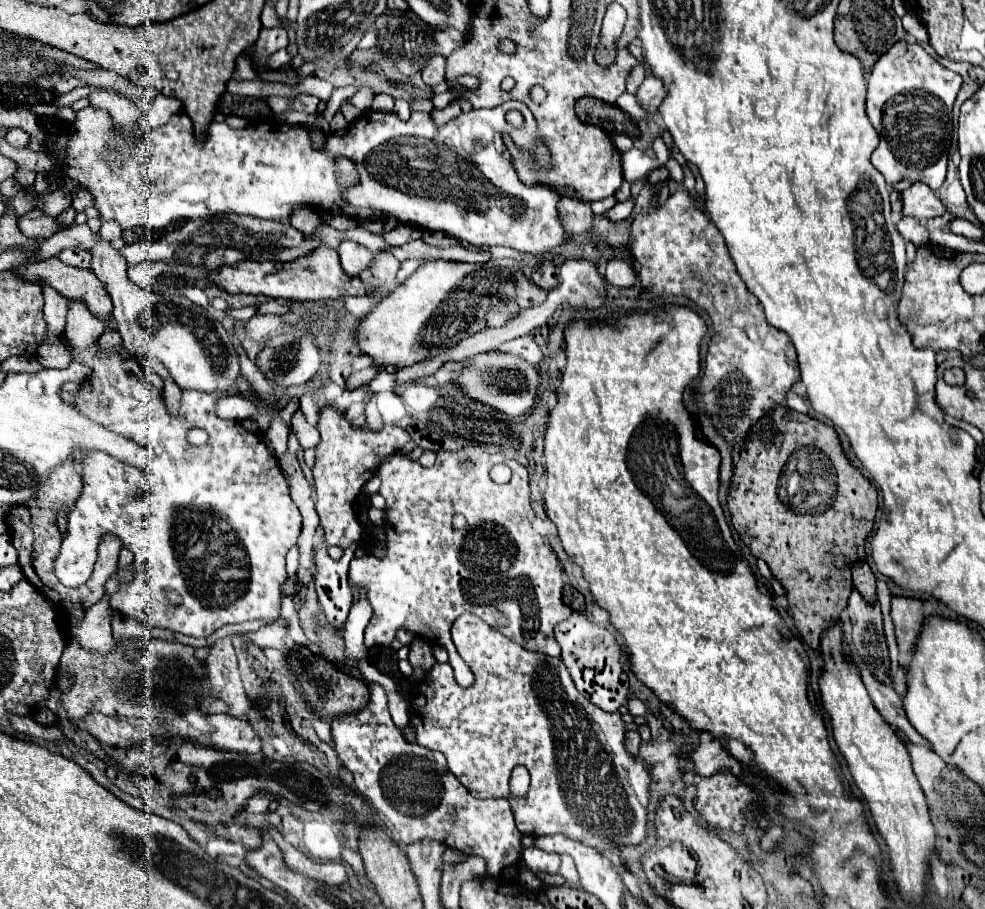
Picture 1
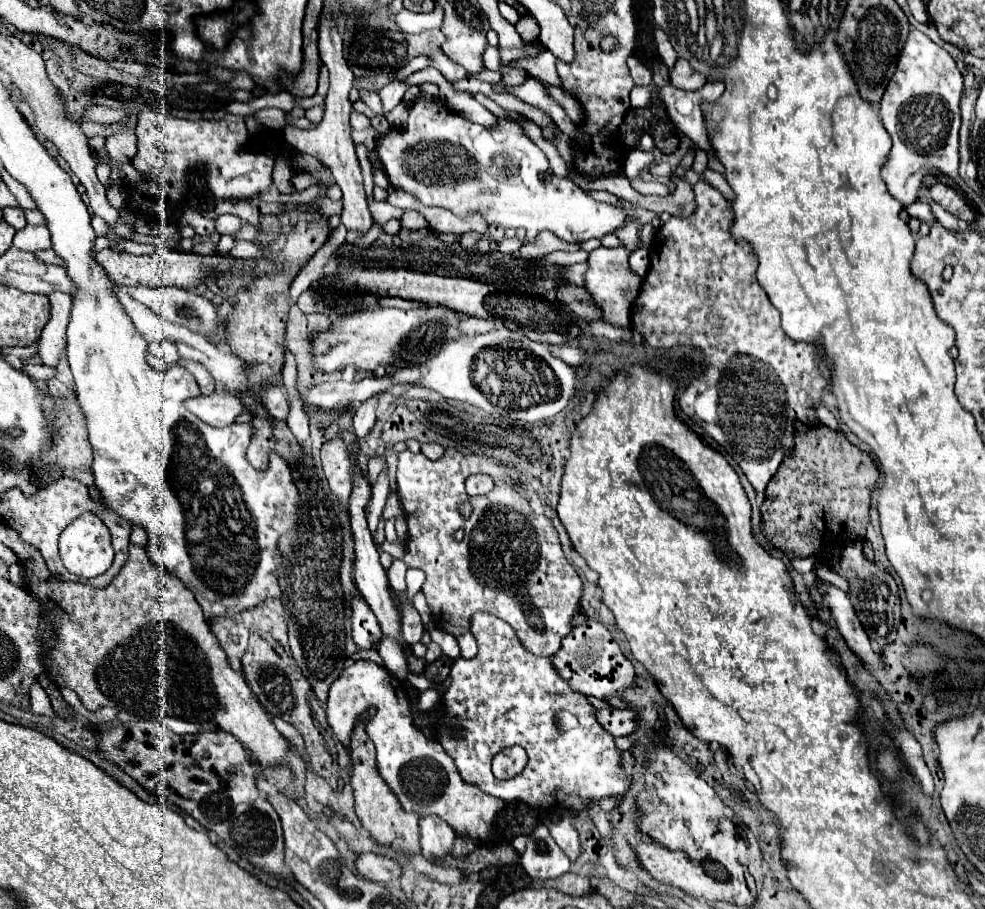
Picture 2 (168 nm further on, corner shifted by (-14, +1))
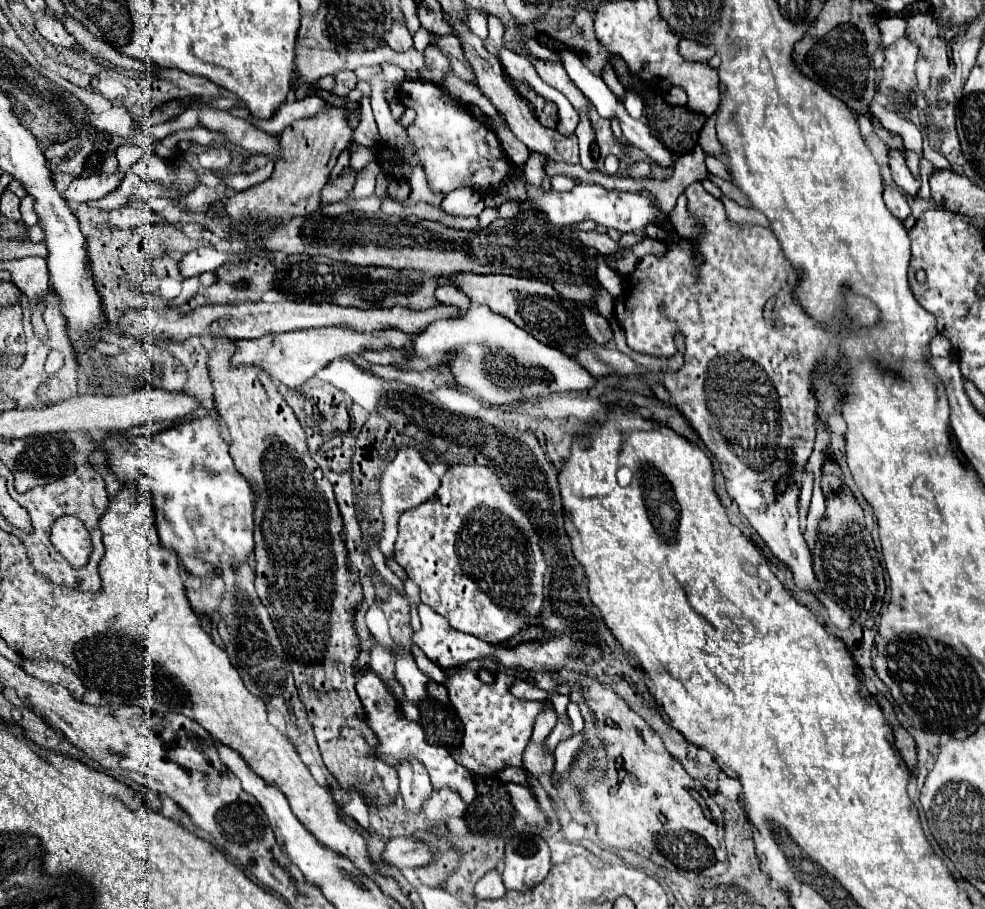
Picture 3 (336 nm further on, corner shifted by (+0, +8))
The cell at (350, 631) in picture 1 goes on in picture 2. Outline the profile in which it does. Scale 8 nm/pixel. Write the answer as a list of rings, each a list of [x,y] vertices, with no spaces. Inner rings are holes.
[[[358,660],[350,668],[344,668],[342,676],[332,684],[330,696],[328,696],[328,702],[326,702],[326,718],[328,718],[330,730],[334,732],[334,736],[344,746],[346,746],[346,740],[350,738],[350,732],[352,732],[352,728],[356,724],[356,718],[368,706],[376,706],[376,714],[370,720],[366,720],[366,732],[368,732],[370,740],[376,746],[376,766],[378,766],[380,776],[386,780],[386,784],[398,796],[400,804],[404,808],[408,808],[408,810],[418,812],[420,816],[426,816],[426,812],[436,812],[456,832],[466,832],[474,840],[474,844],[488,842],[492,838],[492,824],[496,820],[496,814],[504,808],[504,800],[482,792],[474,784],[466,784],[462,780],[460,772],[456,770],[454,760],[446,754],[446,750],[438,744],[438,740],[426,738],[414,726],[414,718],[412,718],[412,710],[410,710],[410,702],[408,702],[408,694],[406,694],[404,682],[400,682],[396,676],[392,676],[386,668],[378,668],[378,664],[374,664],[372,660]]]

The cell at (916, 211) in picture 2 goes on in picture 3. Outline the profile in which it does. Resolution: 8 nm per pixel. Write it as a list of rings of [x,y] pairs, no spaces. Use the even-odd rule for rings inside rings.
[[[890,151],[890,169],[892,169],[892,179],[894,183],[908,195],[918,193],[920,185],[918,181],[912,177],[912,173],[908,171],[906,163],[904,163],[904,155],[900,151]]]

